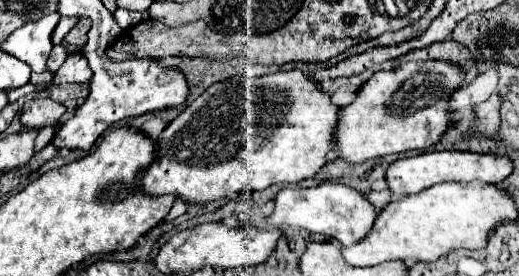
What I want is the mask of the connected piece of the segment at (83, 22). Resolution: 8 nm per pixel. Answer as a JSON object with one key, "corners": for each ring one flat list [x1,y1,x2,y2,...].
{"corners":[[79,18,79,22,75,24,75,28,65,36,65,42,77,48,83,48,87,44,87,32,91,28,91,20,89,18]]}

